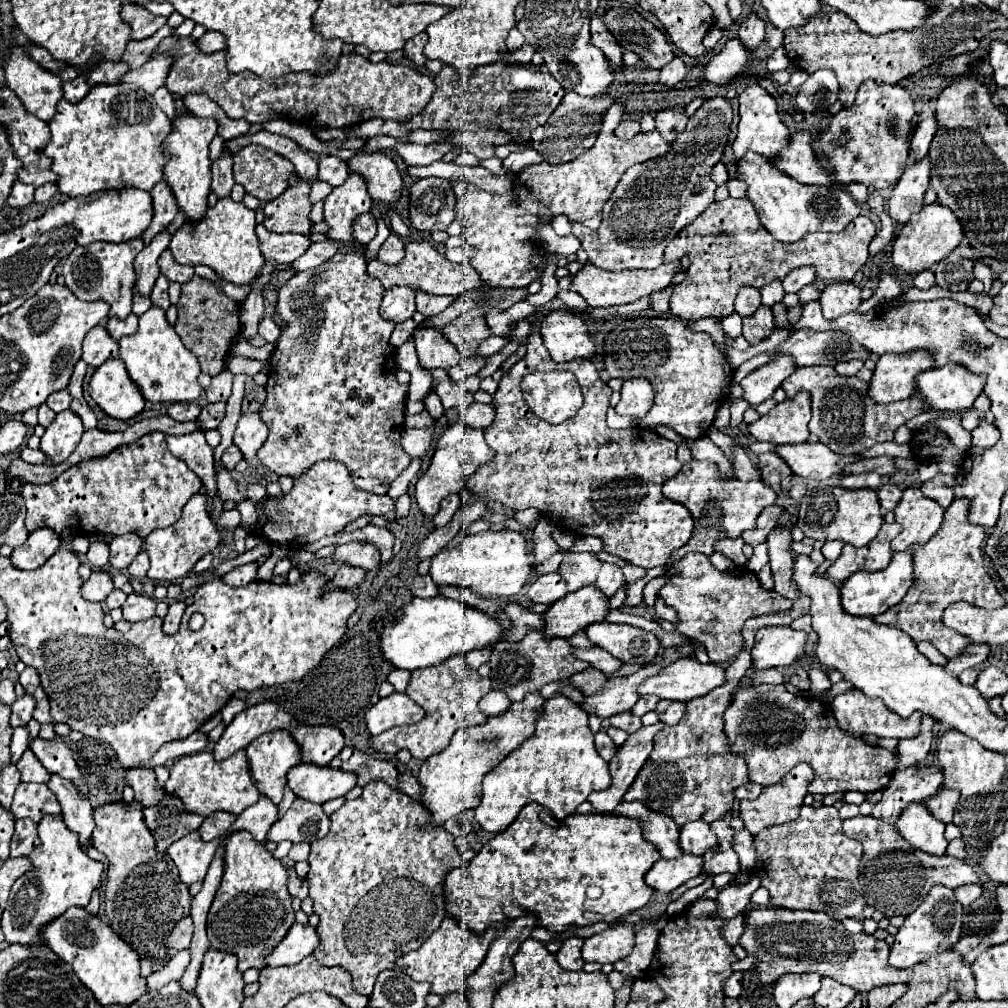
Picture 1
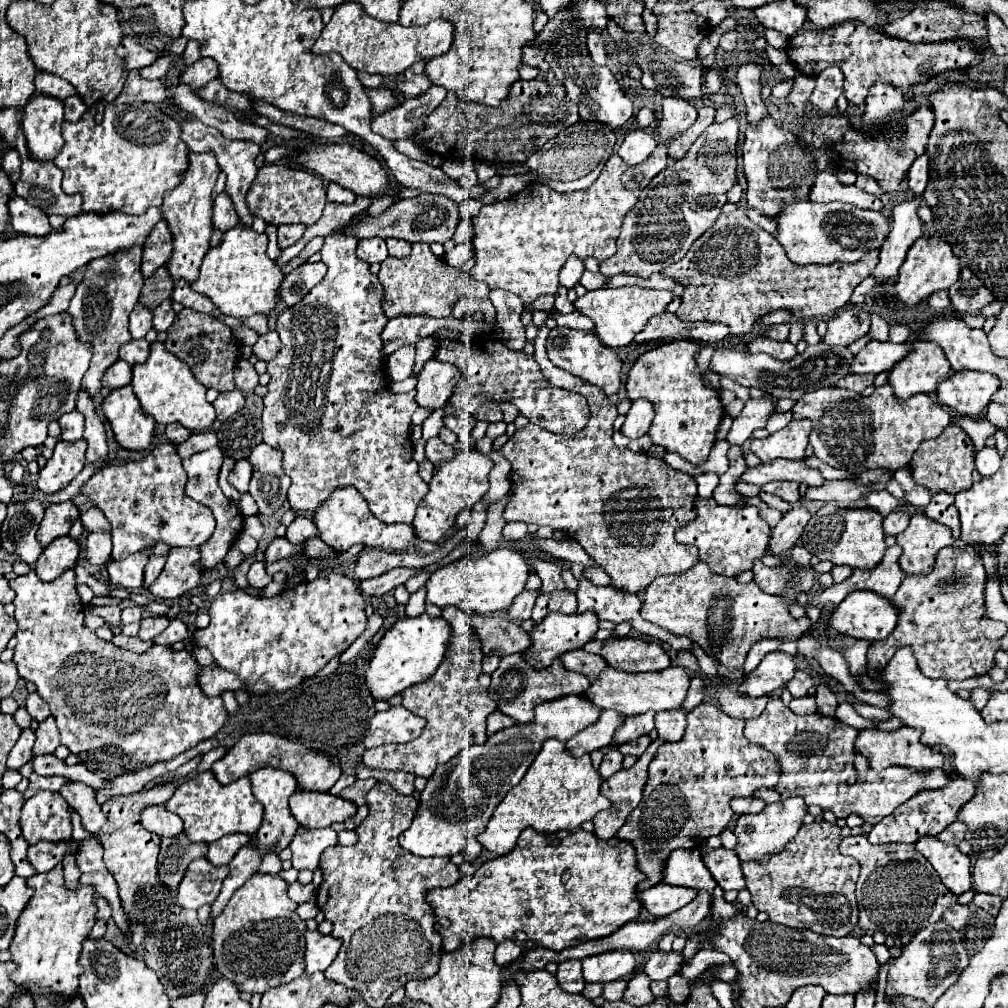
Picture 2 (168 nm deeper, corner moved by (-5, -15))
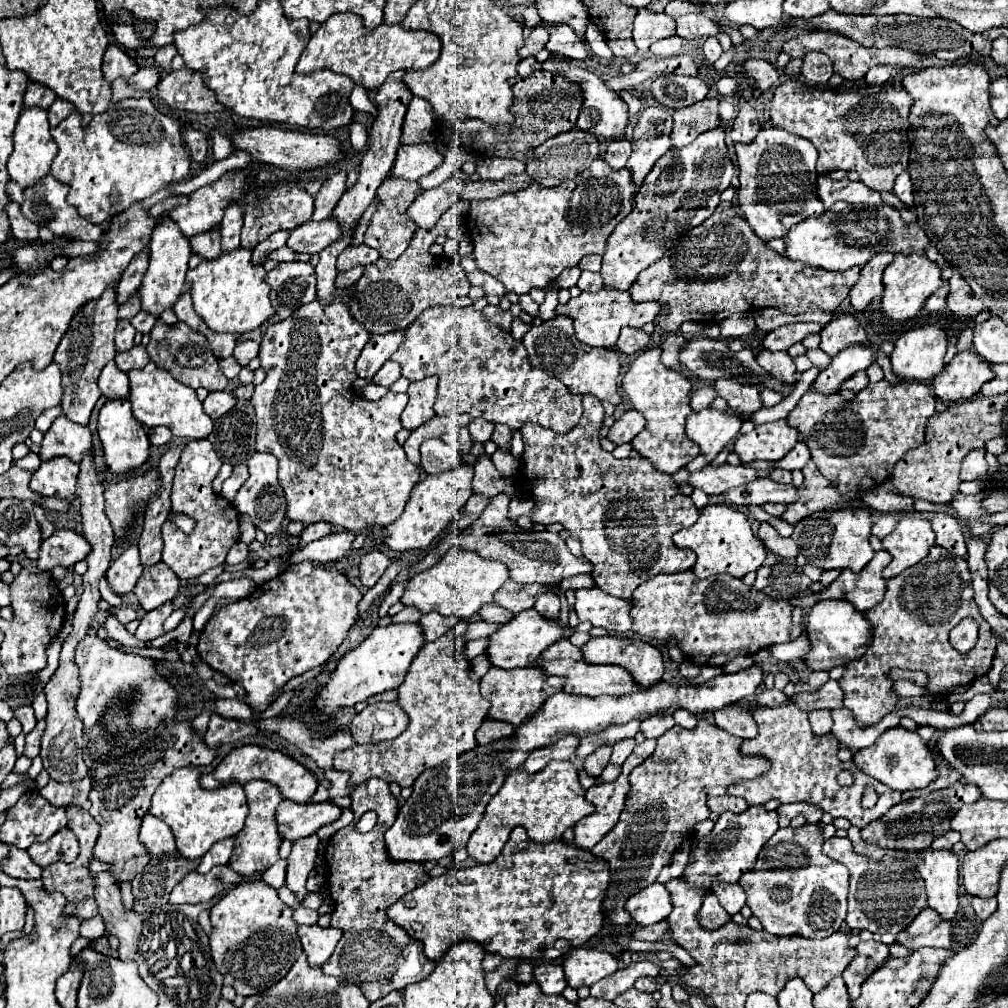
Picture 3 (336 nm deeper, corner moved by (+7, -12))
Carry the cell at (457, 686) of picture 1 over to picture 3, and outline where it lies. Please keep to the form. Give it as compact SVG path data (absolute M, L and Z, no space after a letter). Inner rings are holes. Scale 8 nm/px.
M457 621L443 637L427 643L413 659L405 681L399 685L399 707L409 715L407 729L391 741L355 745L337 751L333 769L351 775L349 785L357 787L371 777L379 777L399 787L411 787L421 771L455 759L477 747L475 733L487 717L489 703L479 693L479 683L469 677L469 663L461 659L465 621Z

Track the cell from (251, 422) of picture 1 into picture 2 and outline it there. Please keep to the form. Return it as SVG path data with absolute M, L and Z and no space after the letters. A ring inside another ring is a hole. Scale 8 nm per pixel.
M261 442L251 450L247 460L253 466L249 492L261 514L273 514L285 504L287 488L291 484L281 470L281 450Z

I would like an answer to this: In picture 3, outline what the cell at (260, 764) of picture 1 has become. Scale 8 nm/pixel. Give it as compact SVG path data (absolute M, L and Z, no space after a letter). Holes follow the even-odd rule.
M249 781L249 785L243 787L249 803L249 813L247 813L247 823L243 831L235 837L235 849L229 859L229 867L237 871L243 877L251 877L253 873L263 873L267 871L277 859L279 859L279 845L281 845L281 835L277 833L277 823L275 823L275 809L279 807L281 793L273 789L273 785L265 785L265 781Z

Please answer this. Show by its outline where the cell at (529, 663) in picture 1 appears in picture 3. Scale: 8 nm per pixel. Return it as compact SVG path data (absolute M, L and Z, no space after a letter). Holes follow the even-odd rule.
M491 667L481 677L481 695L491 703L489 719L505 721L511 723L513 727L519 727L529 717L533 717L533 713L537 713L551 695L559 693L563 689L563 683L565 677L549 677L541 673L539 667L523 667L523 669L509 669L509 671Z

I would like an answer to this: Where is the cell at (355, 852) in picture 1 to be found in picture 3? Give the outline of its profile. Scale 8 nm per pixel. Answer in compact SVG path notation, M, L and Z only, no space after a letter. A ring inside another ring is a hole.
M365 781L351 793L351 801L355 821L337 831L325 851L325 863L329 869L327 887L329 897L335 901L331 925L343 929L343 937L337 943L335 953L323 963L321 969L325 975L355 983L369 1001L377 1001L391 991L401 991L411 983L423 981L435 969L435 963L425 957L421 943L409 937L405 929L391 925L385 917L385 911L393 903L417 885L425 883L429 875L423 873L421 863L391 863L387 859L383 835L393 825L399 805L385 781ZM367 811L377 813L377 825L369 833L355 833L355 823Z

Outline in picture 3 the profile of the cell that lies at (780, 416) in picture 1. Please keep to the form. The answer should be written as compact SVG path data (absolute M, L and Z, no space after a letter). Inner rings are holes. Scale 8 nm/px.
M785 419L757 425L749 435L739 435L733 451L743 463L751 461L779 461L797 443L797 429L789 427Z

